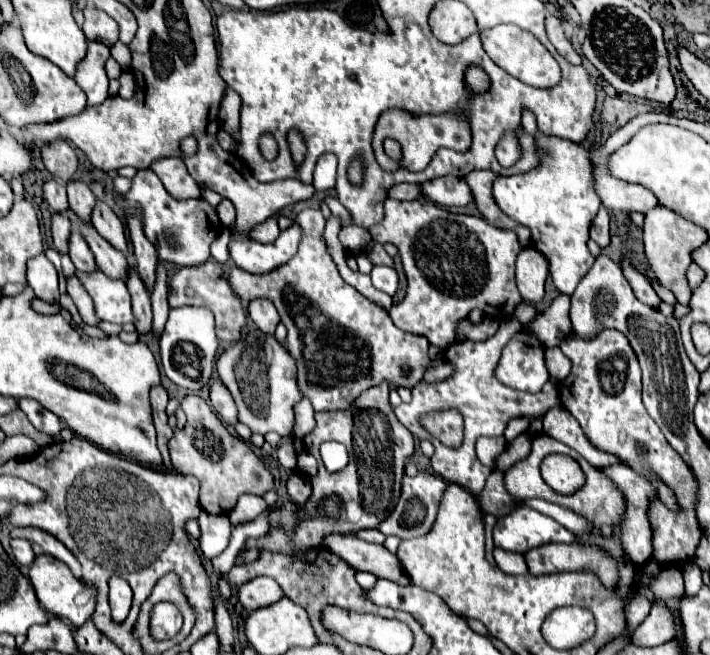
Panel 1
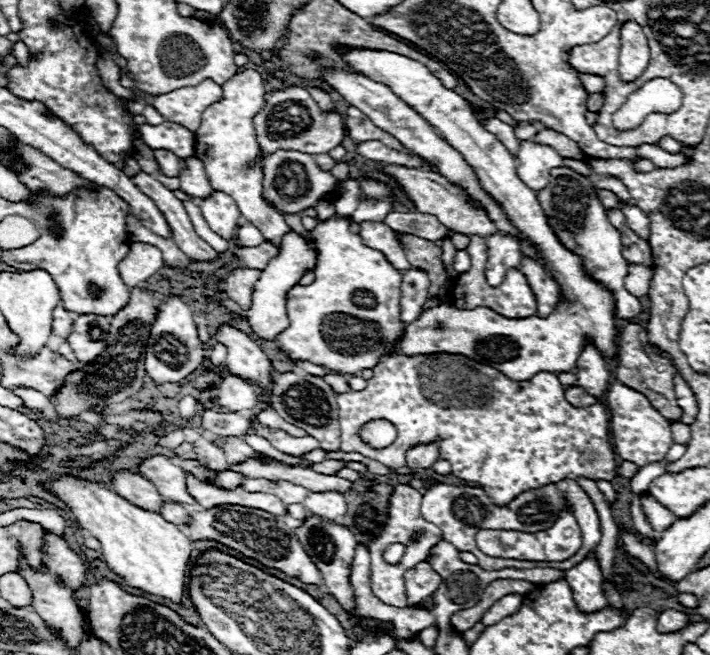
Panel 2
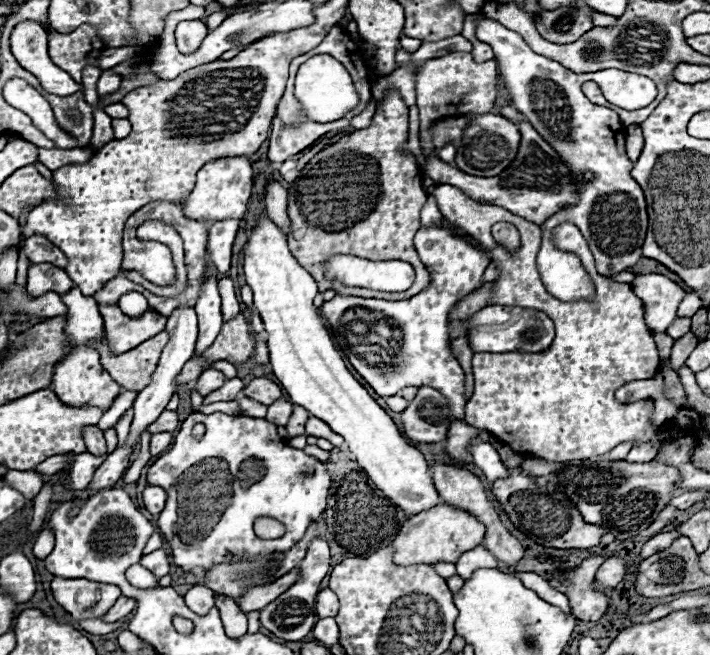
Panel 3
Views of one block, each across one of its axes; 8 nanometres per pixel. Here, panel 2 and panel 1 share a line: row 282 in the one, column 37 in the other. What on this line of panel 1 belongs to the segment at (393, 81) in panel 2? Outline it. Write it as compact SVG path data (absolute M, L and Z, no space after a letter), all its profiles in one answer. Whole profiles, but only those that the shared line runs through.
M38 556L32 566L30 566L30 582L36 592L38 602L42 608L60 620L70 622L72 626L82 626L92 614L94 614L96 604L96 590L87 585L84 581L74 578L74 574L68 570L68 566L52 556Z

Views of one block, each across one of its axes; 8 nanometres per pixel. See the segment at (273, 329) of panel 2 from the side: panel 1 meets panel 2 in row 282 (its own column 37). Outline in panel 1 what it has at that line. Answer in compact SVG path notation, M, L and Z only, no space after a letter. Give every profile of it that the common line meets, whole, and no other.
M44 254L28 260L28 286L36 292L40 300L48 304L56 304L60 300L56 268Z

